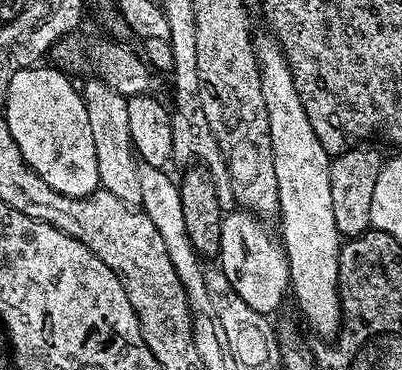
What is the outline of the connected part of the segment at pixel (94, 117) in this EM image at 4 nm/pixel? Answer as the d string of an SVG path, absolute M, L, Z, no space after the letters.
M91 80L82 86L82 105L86 108L88 131L94 138L94 156L96 157L96 176L99 185L106 192L118 196L118 200L140 201L138 182L138 157L132 144L127 106L129 99L119 90L110 88L107 83Z

